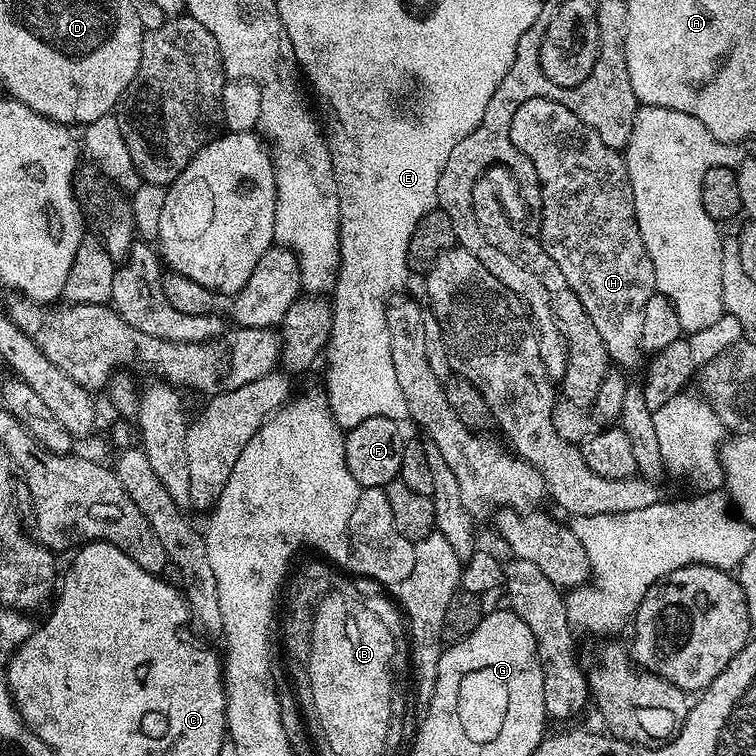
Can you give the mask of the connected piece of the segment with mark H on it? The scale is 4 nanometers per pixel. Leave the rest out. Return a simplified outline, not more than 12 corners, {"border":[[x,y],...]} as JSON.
{"border":[[548,96],[510,142],[538,239],[609,357],[642,356],[656,279],[627,159]]}

